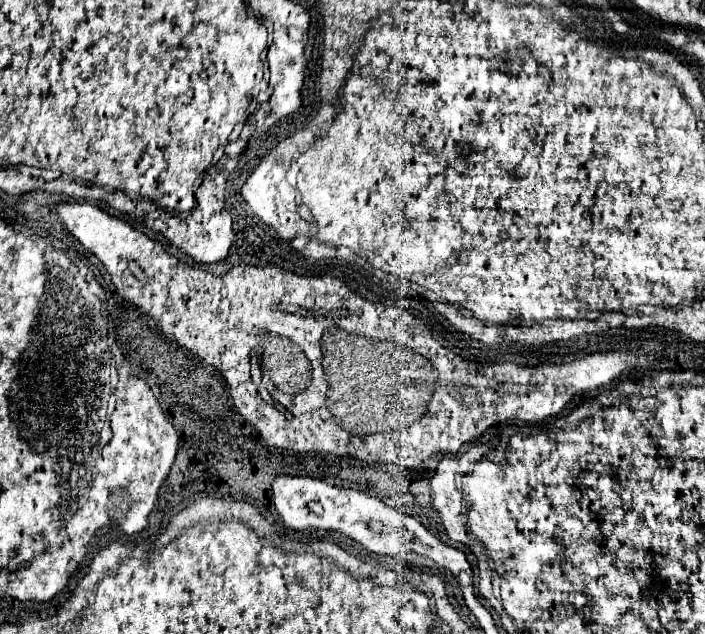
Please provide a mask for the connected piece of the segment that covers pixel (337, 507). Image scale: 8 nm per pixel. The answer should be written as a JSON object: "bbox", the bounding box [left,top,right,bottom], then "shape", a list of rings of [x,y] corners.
{"bbox":[272,476,440,556],"shape":[[[278,476],[272,484],[272,500],[276,506],[276,512],[280,514],[282,522],[286,528],[290,530],[338,530],[342,534],[346,534],[348,538],[356,540],[358,544],[362,544],[368,552],[372,554],[382,554],[382,556],[400,556],[404,552],[412,552],[422,550],[422,542],[426,548],[430,548],[430,542],[440,542],[420,520],[394,510],[390,506],[386,506],[382,500],[376,500],[372,496],[366,496],[364,492],[352,490],[352,488],[338,488],[338,486],[330,486],[324,480],[318,478],[308,478],[308,476]]]}

